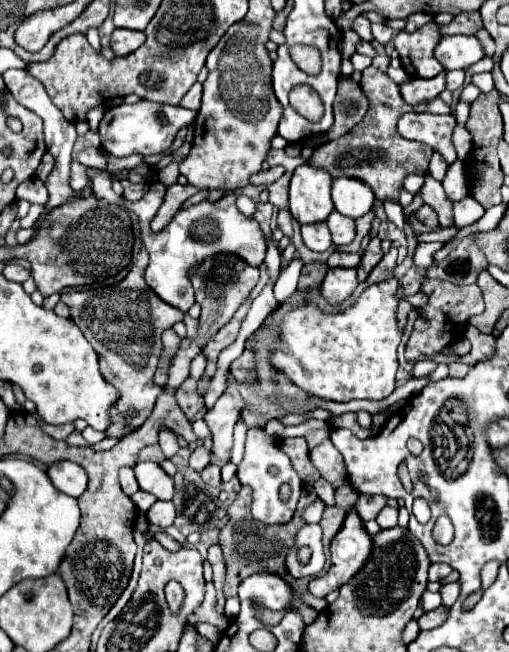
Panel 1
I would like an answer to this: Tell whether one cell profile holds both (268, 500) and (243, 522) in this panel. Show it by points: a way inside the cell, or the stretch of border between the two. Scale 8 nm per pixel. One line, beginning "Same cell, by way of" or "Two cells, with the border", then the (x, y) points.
Two cells, with the border (243, 486), (249, 486), (250, 490), (252, 491), (250, 510), (252, 516), (258, 522), (267, 525), (284, 524)

